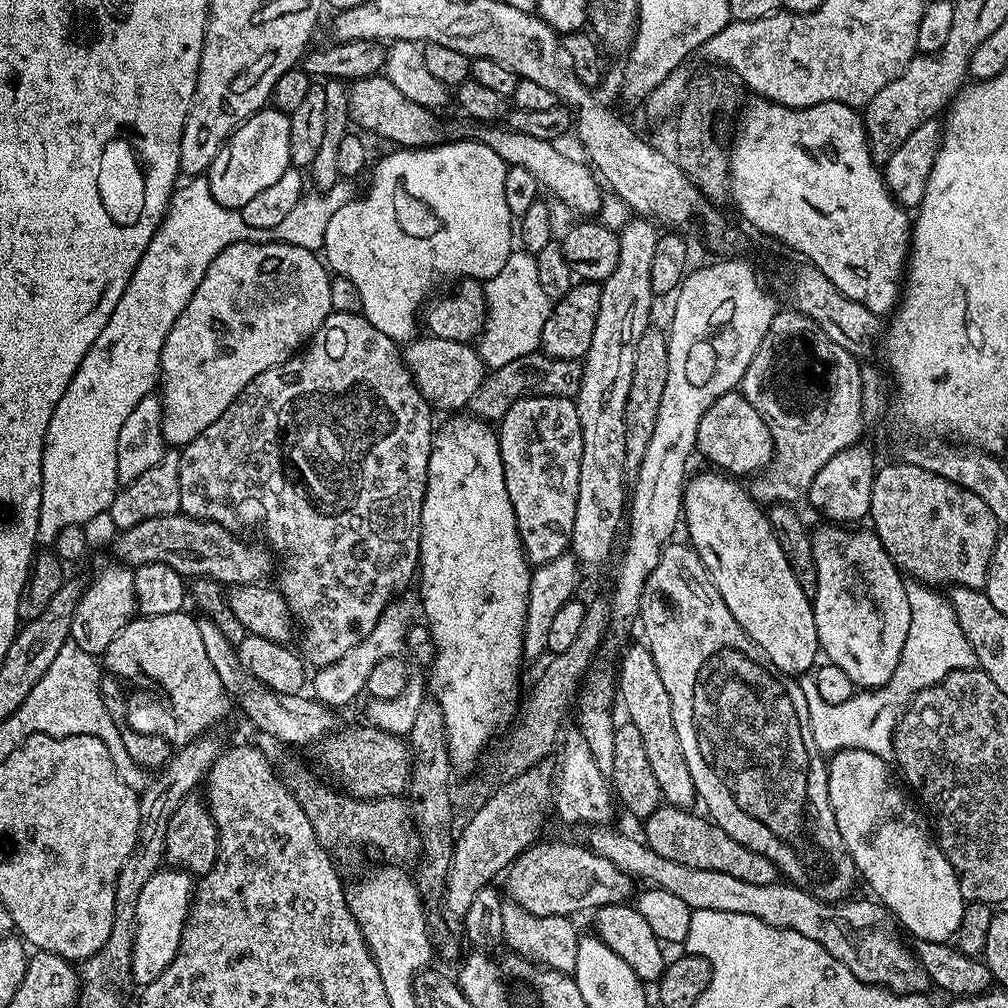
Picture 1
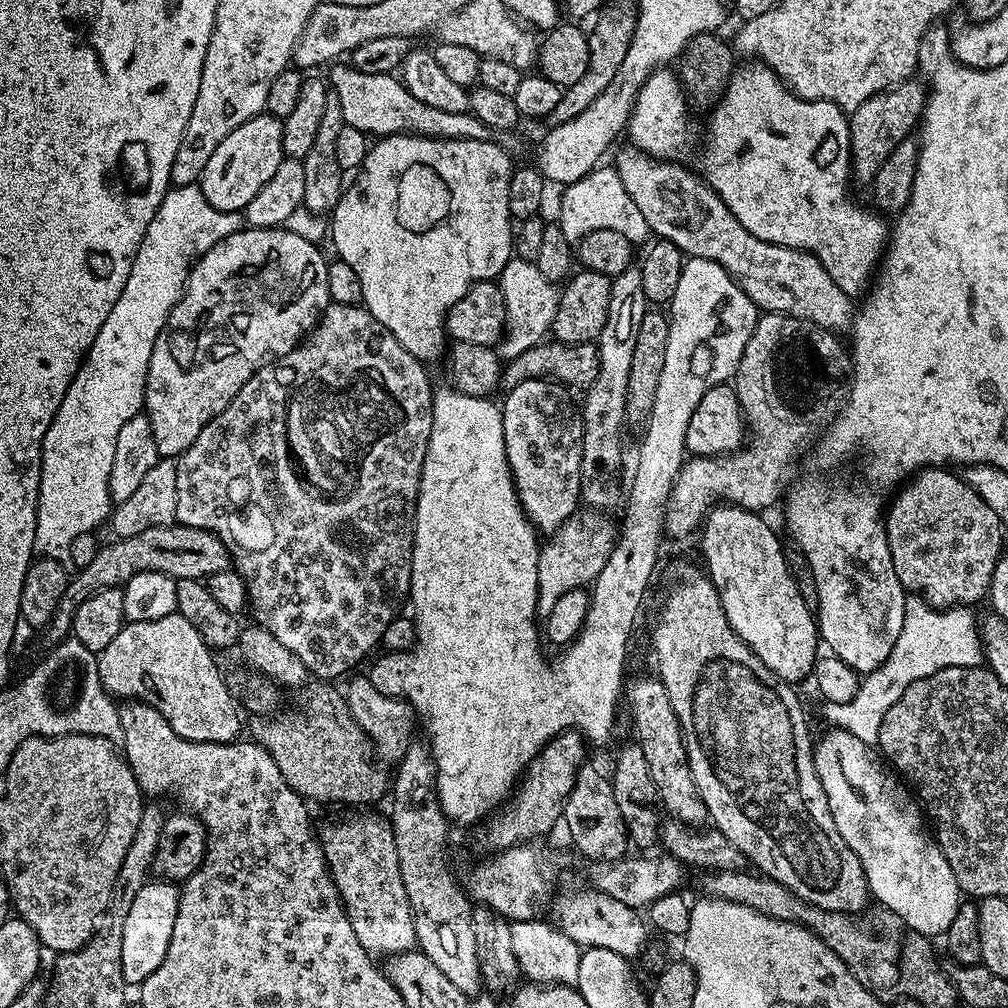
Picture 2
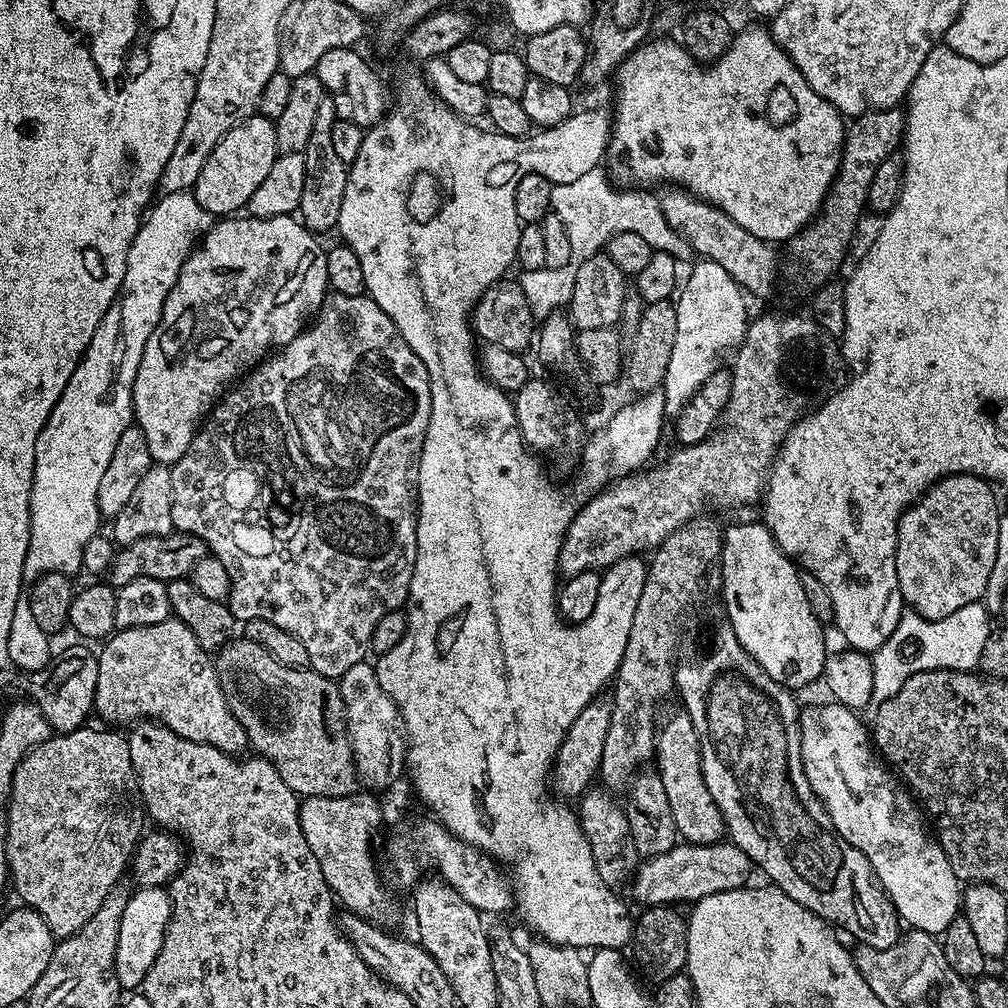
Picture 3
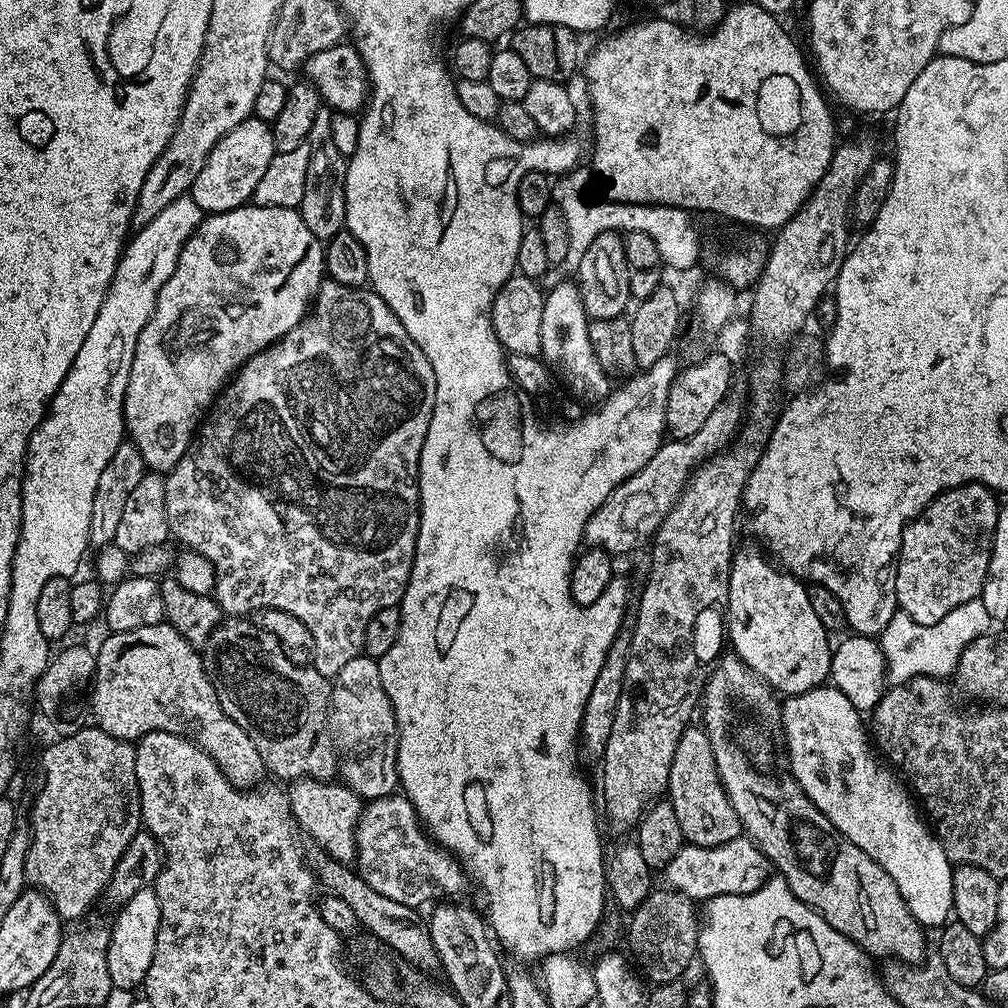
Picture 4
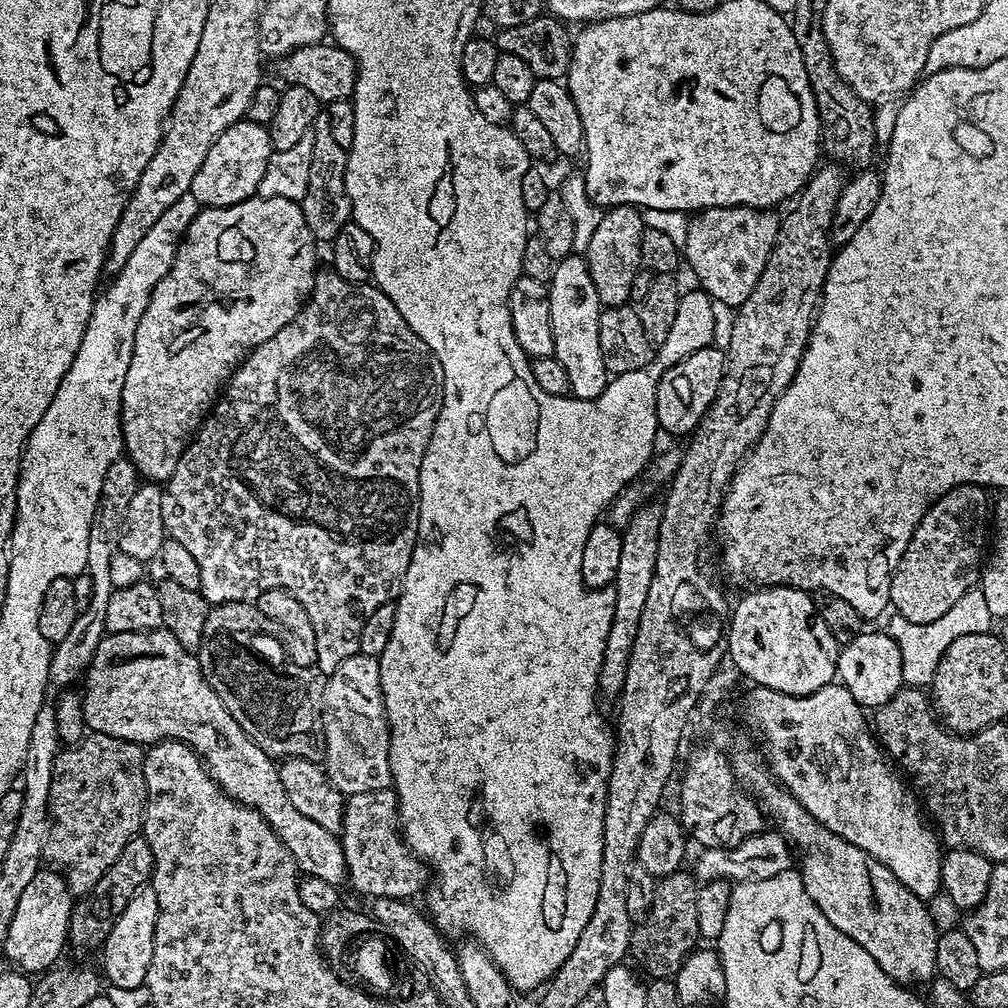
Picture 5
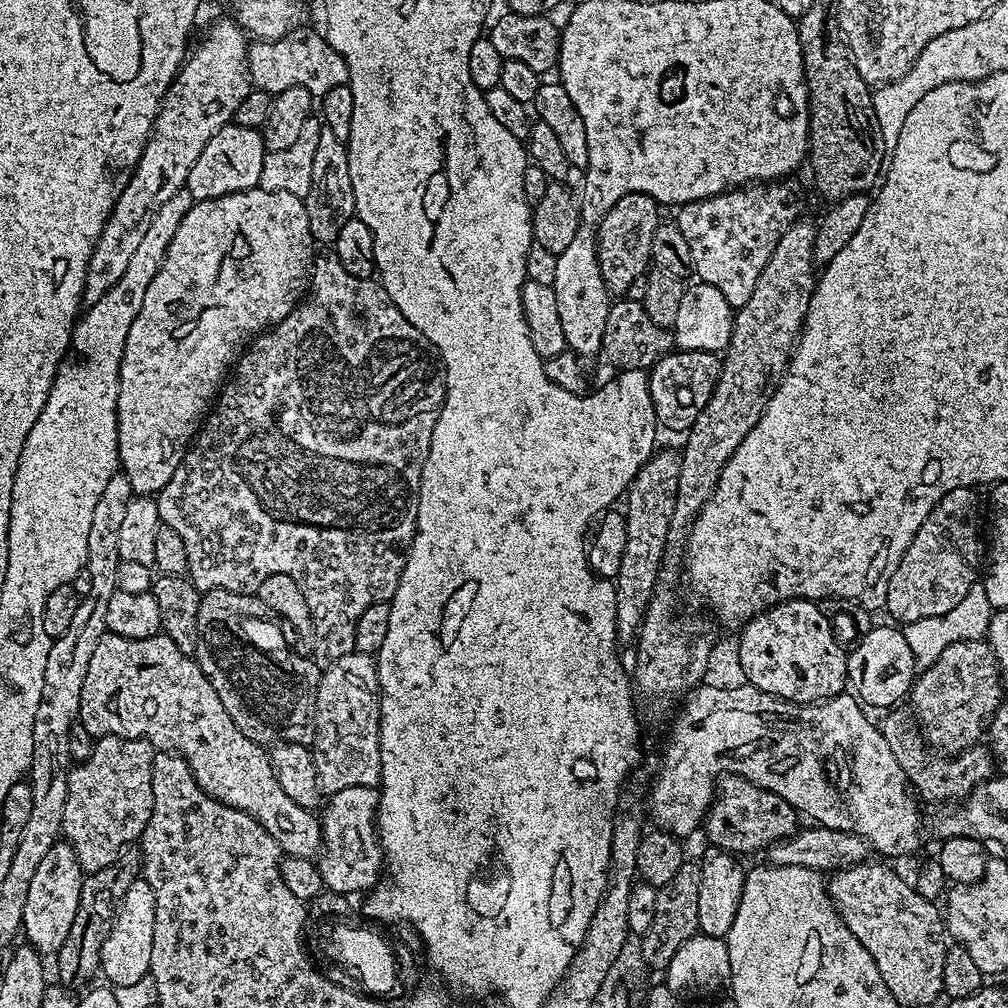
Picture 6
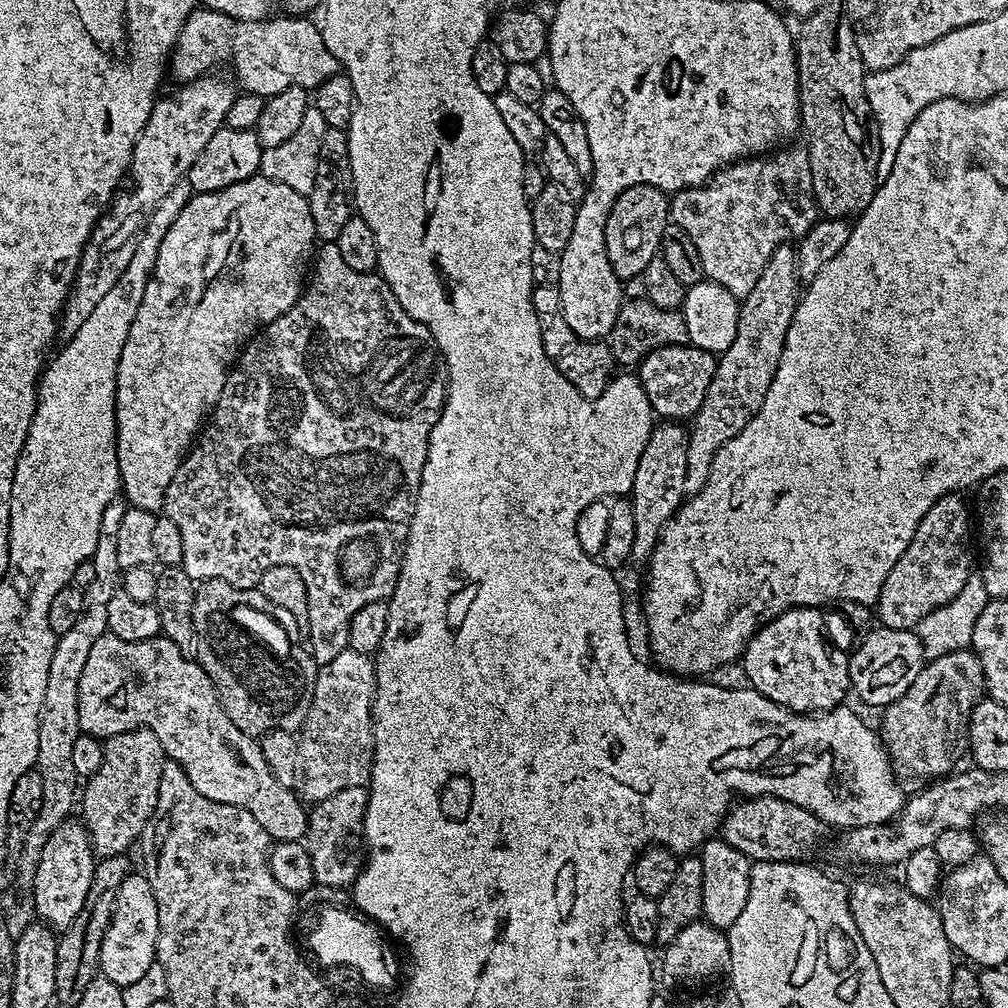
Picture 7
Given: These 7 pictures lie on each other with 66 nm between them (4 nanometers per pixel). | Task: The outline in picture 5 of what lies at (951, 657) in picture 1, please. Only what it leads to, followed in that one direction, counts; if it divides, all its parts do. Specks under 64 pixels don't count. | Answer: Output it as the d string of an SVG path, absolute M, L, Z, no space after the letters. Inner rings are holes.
M978 586L968 591L962 598L958 598L956 605L950 610L946 610L946 614L942 614L942 618L938 618L934 622L915 624L898 615L893 615L891 619L892 621L886 625L886 631L889 636L894 638L894 642L898 642L902 654L904 678L912 686L931 685L934 670L938 670L938 662L946 654L946 650L950 646L950 642L954 642L954 638L962 638L962 634L971 632L982 634L989 631L994 624L994 618L986 606L986 597L982 595L982 590Z

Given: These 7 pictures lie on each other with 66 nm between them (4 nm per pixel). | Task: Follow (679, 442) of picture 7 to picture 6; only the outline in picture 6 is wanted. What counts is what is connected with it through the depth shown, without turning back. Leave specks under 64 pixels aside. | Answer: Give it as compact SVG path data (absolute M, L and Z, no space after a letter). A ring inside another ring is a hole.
M661 447L653 451L646 463L634 473L632 484L626 490L628 508L623 509L626 518L626 550L622 553L622 567L614 578L616 586L616 638L621 645L635 641L648 604L656 594L660 569L670 547L668 535L674 518L674 506L678 498L678 474L682 470L681 453Z

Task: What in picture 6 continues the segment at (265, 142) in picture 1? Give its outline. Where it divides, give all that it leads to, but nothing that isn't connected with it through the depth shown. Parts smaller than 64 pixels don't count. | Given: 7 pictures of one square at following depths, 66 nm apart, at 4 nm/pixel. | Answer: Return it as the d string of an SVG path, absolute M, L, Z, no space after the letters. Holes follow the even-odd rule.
M234 122L222 126L222 130L218 130L218 134L210 138L210 142L206 142L202 154L198 154L198 162L190 166L186 187L190 190L193 201L213 200L226 194L244 192L248 188L257 187L262 174L264 154L261 129L238 126Z

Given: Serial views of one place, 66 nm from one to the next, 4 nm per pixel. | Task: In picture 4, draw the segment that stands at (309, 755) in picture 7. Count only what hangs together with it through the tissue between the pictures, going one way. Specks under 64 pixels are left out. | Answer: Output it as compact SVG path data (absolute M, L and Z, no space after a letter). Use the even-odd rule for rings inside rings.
M363 654L355 656L332 684L330 727L336 745L339 779L365 801L393 795L398 788L396 775L396 719L382 690L379 663Z

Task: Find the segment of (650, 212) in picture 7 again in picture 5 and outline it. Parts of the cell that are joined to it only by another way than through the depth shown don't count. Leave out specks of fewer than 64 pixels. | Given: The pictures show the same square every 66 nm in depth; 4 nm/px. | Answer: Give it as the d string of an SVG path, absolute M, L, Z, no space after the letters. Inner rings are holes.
M618 204L614 208L607 209L603 213L598 228L594 230L586 249L586 259L590 278L594 278L594 290L598 290L598 298L604 308L613 308L619 304L626 304L632 300L632 287L634 278L642 270L640 263L640 243L645 230L645 222L639 207L630 204Z

